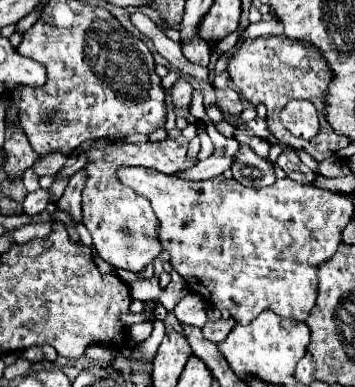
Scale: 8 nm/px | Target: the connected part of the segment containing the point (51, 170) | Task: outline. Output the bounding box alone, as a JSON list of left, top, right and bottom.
[32,151,68,177]

